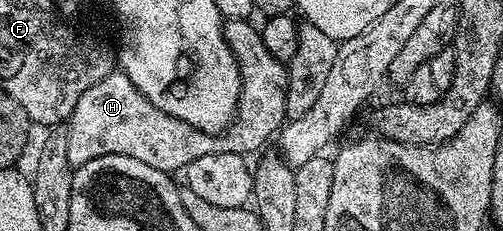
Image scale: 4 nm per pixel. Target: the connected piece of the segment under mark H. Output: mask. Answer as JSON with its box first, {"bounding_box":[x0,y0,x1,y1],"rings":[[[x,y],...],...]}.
{"bounding_box":[65,21,288,172],"rings":[[[227,21],[224,29],[226,43],[232,48],[238,69],[242,71],[242,95],[238,101],[238,112],[229,130],[225,131],[226,146],[218,143],[212,134],[205,134],[176,116],[160,112],[143,96],[140,88],[128,80],[121,72],[112,72],[104,76],[76,103],[73,114],[65,127],[68,136],[68,160],[77,168],[96,160],[100,156],[132,156],[132,160],[141,160],[143,164],[152,164],[152,168],[167,172],[185,171],[192,160],[209,154],[241,154],[250,156],[266,141],[273,139],[287,121],[286,101],[288,100],[287,63],[276,60],[268,48],[264,48],[261,29],[257,25],[249,26],[249,21]]]}

